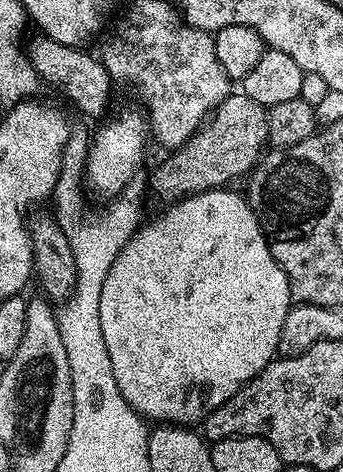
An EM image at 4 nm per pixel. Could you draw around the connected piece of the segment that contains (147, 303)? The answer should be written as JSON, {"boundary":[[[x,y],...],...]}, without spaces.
{"boundary":[[[221,188],[215,190],[204,191],[201,194],[191,194],[181,201],[173,203],[156,222],[150,223],[146,228],[139,228],[134,231],[134,237],[127,240],[124,248],[116,256],[116,260],[112,260],[112,268],[108,268],[108,280],[104,280],[104,292],[100,292],[100,332],[104,332],[104,345],[108,348],[108,360],[112,360],[112,376],[116,376],[116,384],[120,388],[120,392],[124,396],[124,400],[128,400],[128,404],[137,414],[142,415],[143,419],[151,420],[158,424],[177,424],[179,426],[189,427],[191,424],[201,423],[216,408],[220,408],[220,404],[224,404],[224,400],[228,400],[235,392],[244,384],[248,384],[255,376],[266,367],[269,362],[273,362],[278,354],[278,341],[280,340],[280,332],[284,328],[284,320],[288,316],[292,305],[290,296],[290,277],[280,268],[280,264],[272,256],[269,244],[266,243],[266,234],[262,231],[262,226],[258,222],[258,217],[254,214],[249,201],[241,193],[238,194],[232,190],[234,188]]]}

